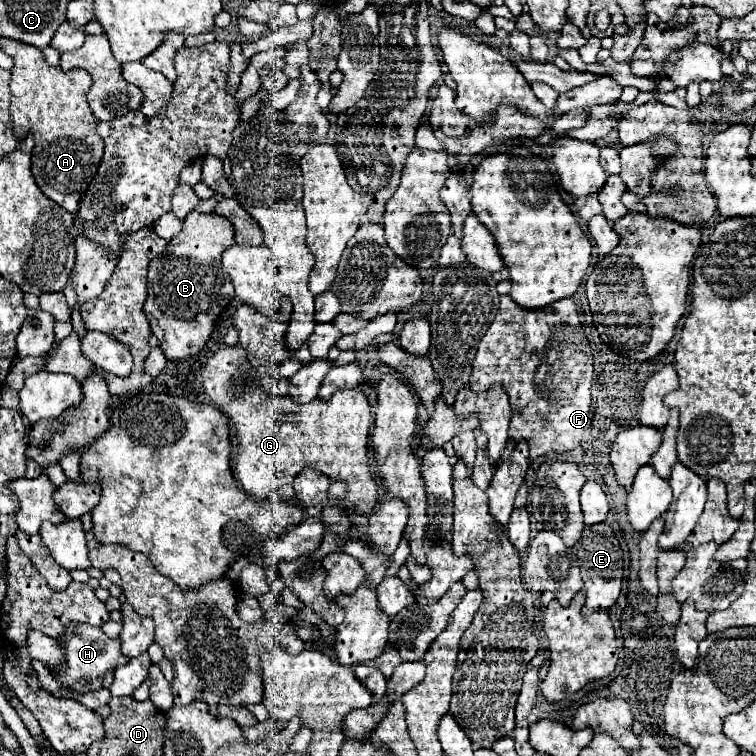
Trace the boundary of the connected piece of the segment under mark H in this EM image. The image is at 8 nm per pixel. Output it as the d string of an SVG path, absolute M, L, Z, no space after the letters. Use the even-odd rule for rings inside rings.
M70 624L70 630L66 628L64 634L60 634L58 644L64 650L64 664L52 672L52 676L62 684L64 690L86 694L86 692L96 692L102 688L102 678L108 668L118 668L122 666L128 658L120 652L120 638L110 638L102 632L102 628L88 626L88 624Z

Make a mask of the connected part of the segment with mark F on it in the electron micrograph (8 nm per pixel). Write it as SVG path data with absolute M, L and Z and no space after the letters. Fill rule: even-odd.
M500 296L496 320L488 326L488 332L478 344L470 388L490 390L492 386L500 386L510 394L512 416L508 436L514 442L526 440L532 460L546 454L570 452L576 450L576 446L582 448L582 452L608 454L616 434L638 424L640 400L638 394L630 394L628 378L620 376L620 366L616 366L616 378L596 378L594 384L590 382L590 374L582 374L582 368L586 372L586 328L588 326L580 326L580 316L572 298L558 300L542 310L524 310L516 306L510 296Z

